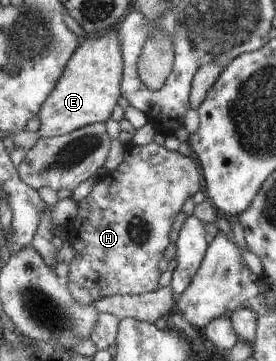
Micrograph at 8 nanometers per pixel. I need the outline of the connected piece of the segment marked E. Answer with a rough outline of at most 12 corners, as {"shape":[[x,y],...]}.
{"shape":[[117,27],[88,35],[38,113],[39,137],[107,123],[122,96]]}

